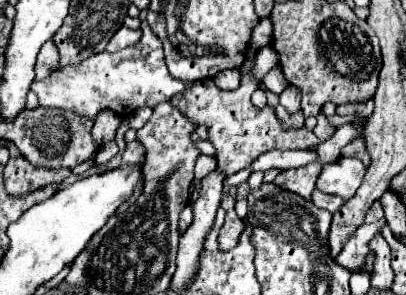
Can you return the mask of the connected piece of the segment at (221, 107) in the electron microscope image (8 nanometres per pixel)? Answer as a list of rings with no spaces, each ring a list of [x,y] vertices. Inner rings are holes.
[[[248,74],[242,76],[242,82],[236,90],[224,92],[216,88],[212,80],[194,82],[184,94],[172,98],[172,104],[178,106],[192,122],[206,124],[210,142],[216,148],[218,170],[224,174],[236,174],[242,168],[248,168],[260,154],[270,150],[306,150],[312,146],[312,132],[308,128],[282,130],[274,116],[274,108],[254,108],[250,102],[252,92],[258,88],[258,82]]]

